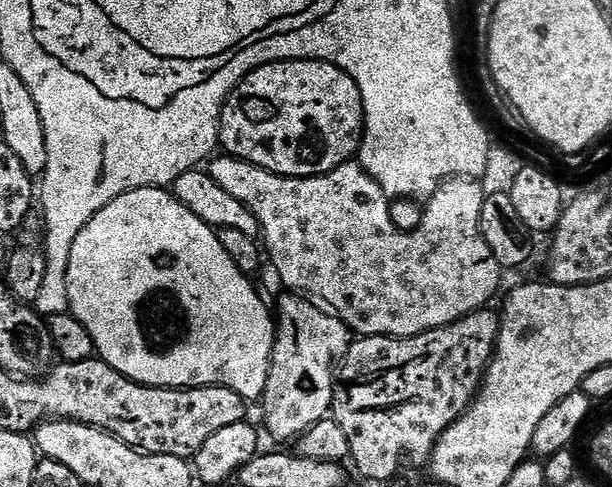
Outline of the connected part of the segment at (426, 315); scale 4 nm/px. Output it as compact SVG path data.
M218 157L209 159L208 173L228 196L236 196L236 200L256 216L269 265L270 262L274 265L285 289L321 304L355 335L411 338L429 330L439 330L483 309L502 282L504 268L496 256L492 256L492 248L488 248L480 232L480 208L484 197L481 181L446 179L425 203L418 227L401 230L392 224L391 199L357 161L345 162L340 168L315 178L289 178L242 158Z

